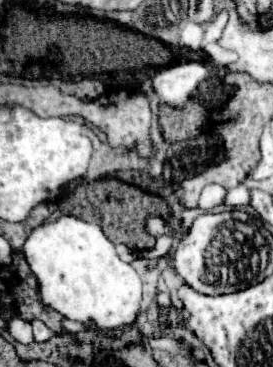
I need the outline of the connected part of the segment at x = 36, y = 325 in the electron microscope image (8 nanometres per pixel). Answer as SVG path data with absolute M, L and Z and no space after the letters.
M33 319L31 325L33 325L33 335L35 335L37 341L45 341L45 339L51 337L51 329L45 323L41 323L39 319Z

